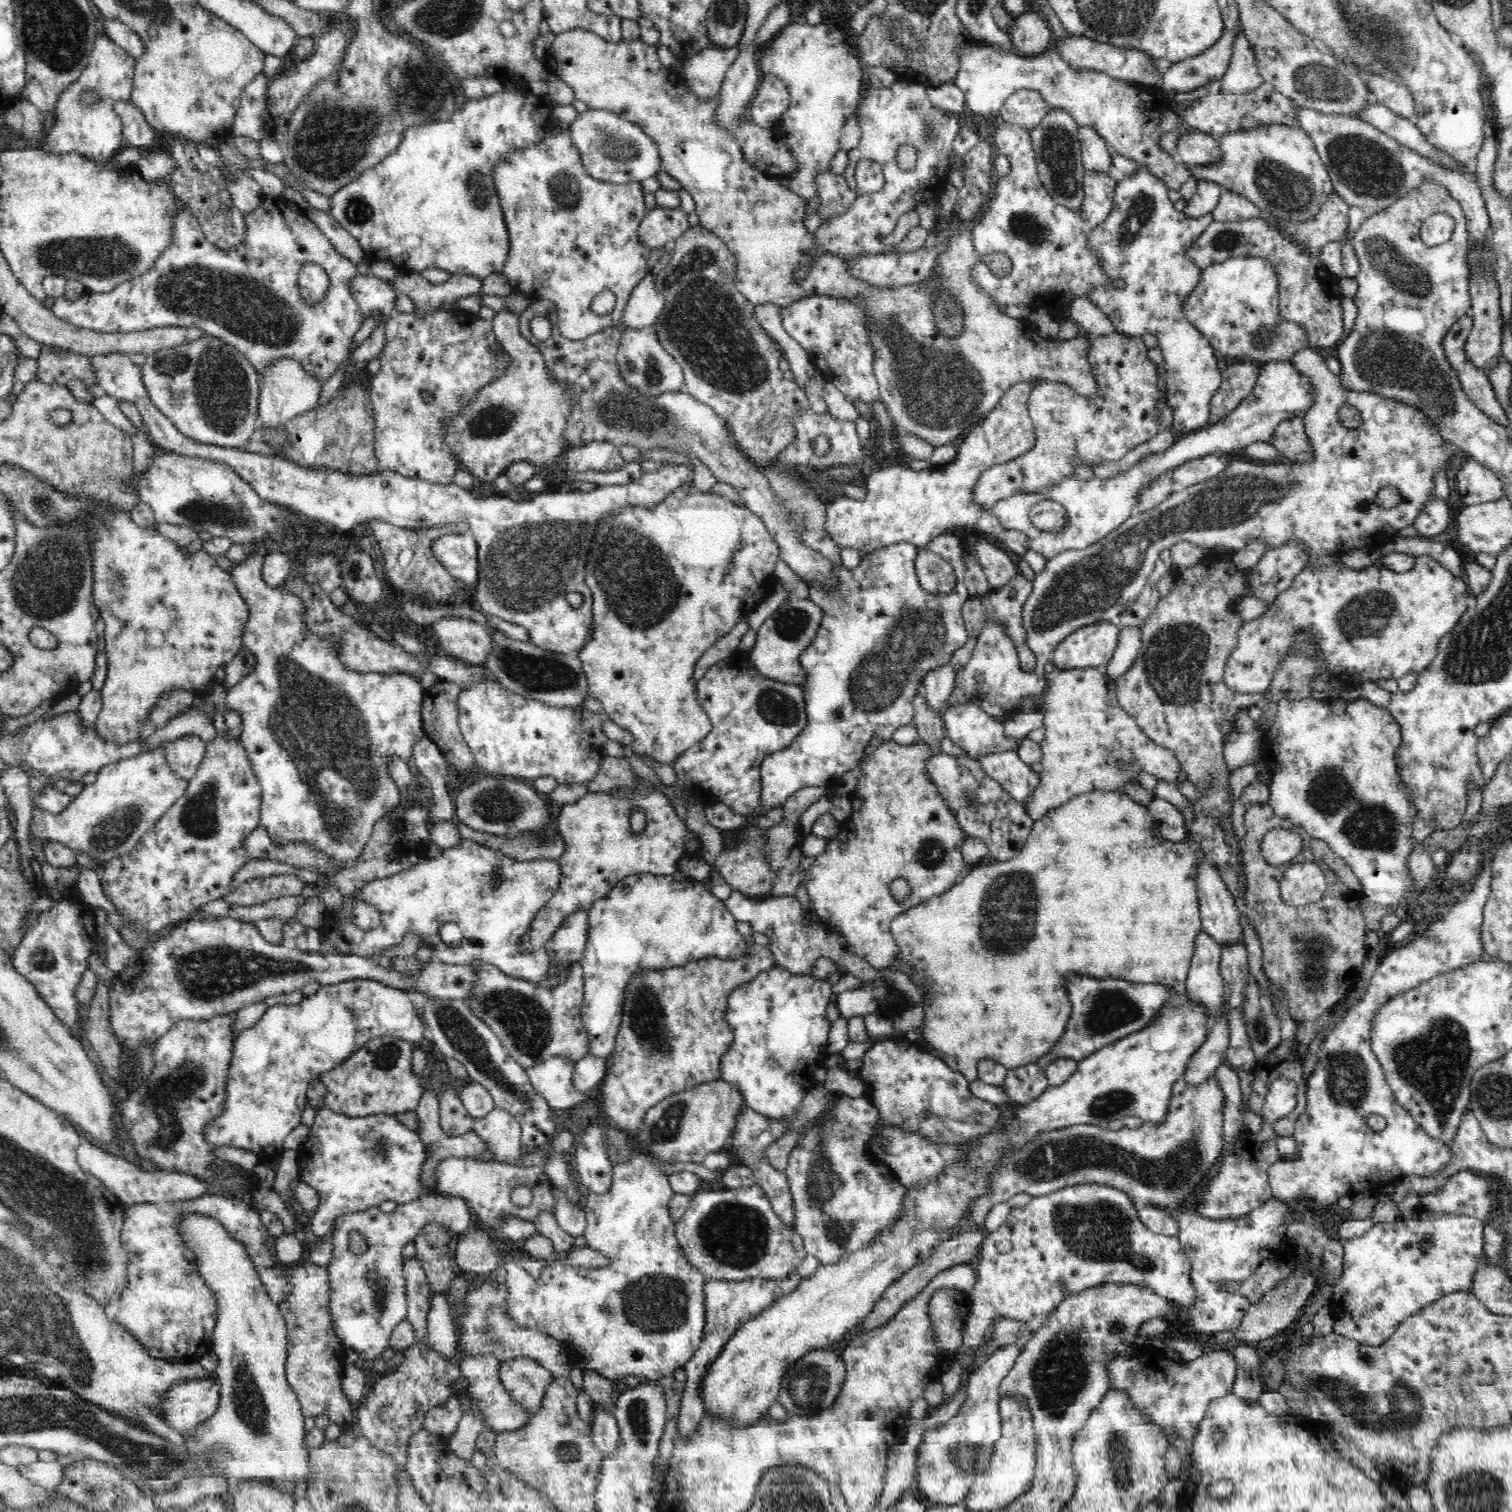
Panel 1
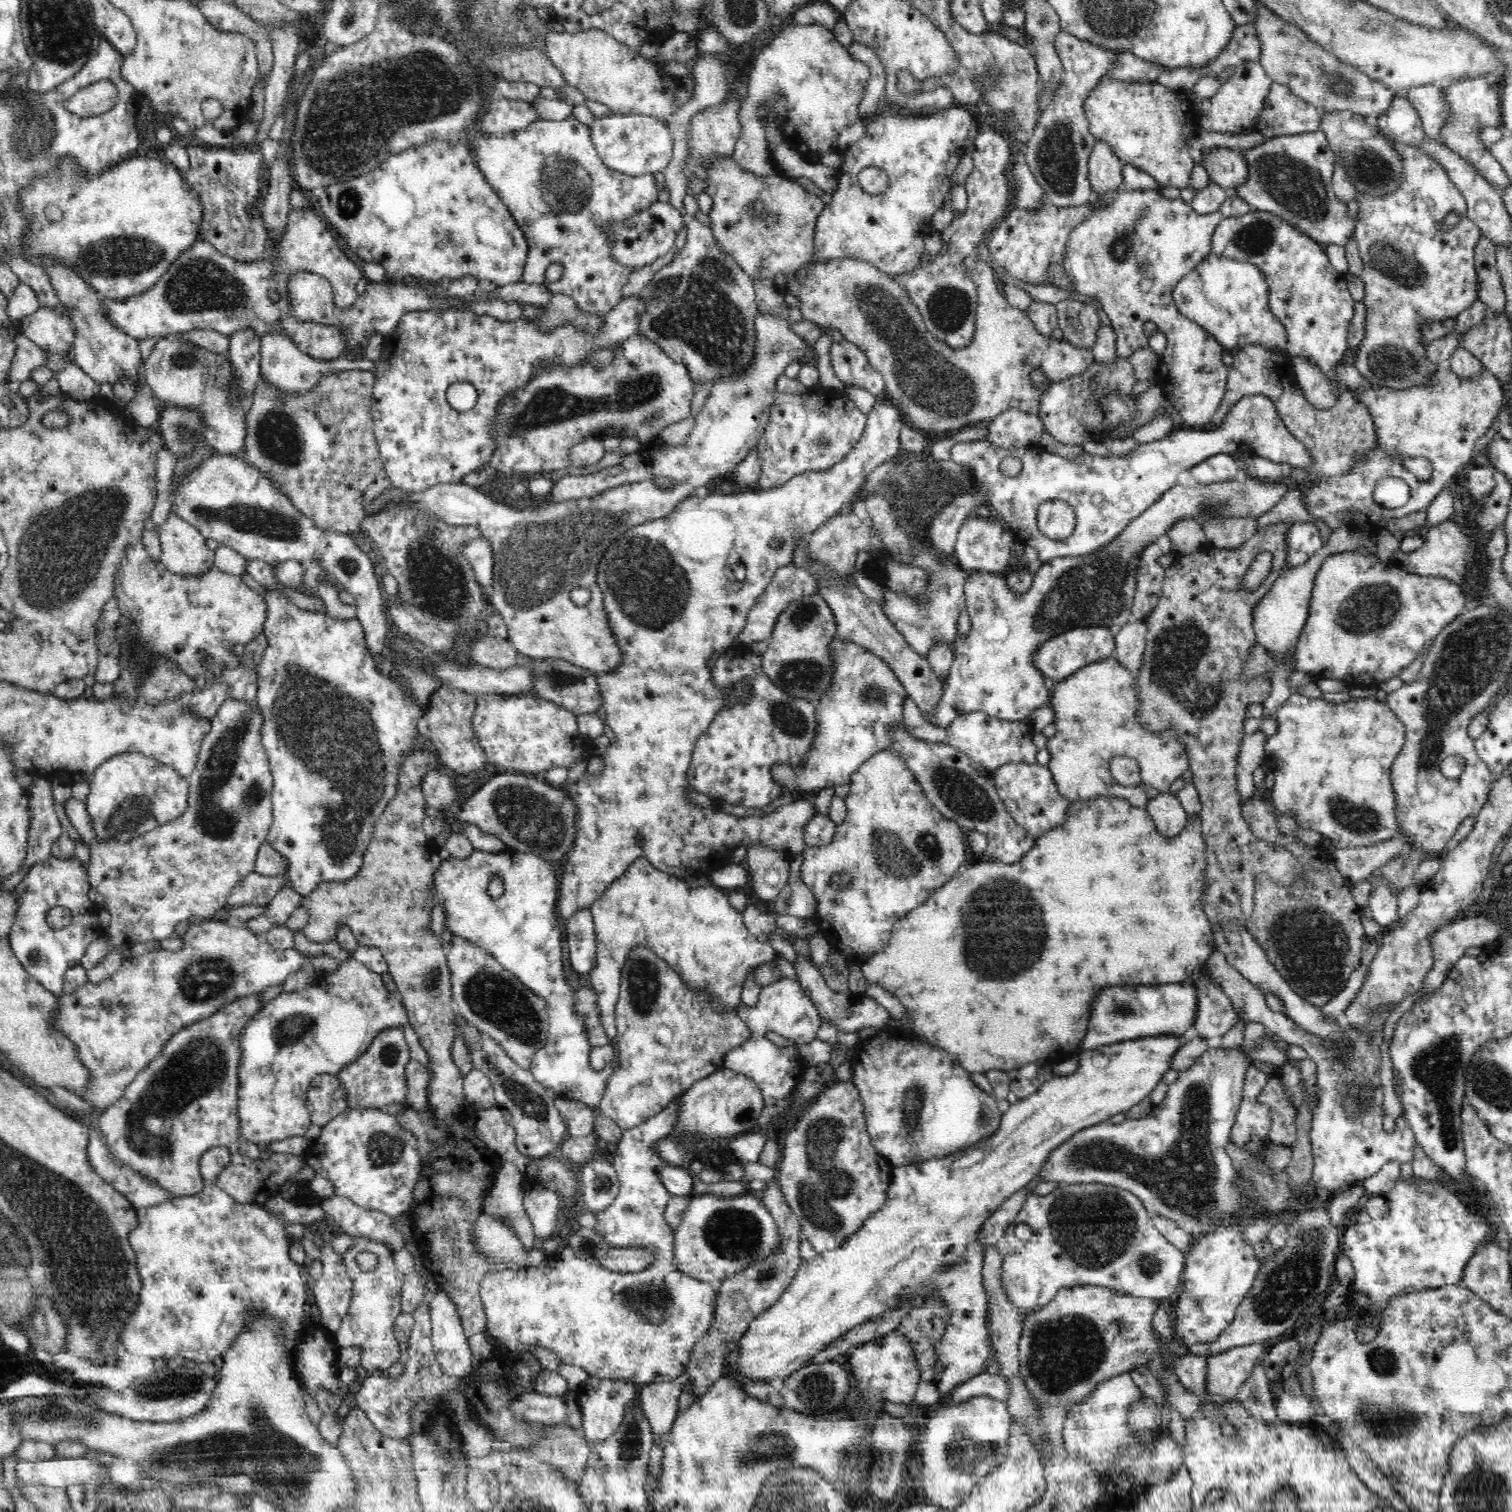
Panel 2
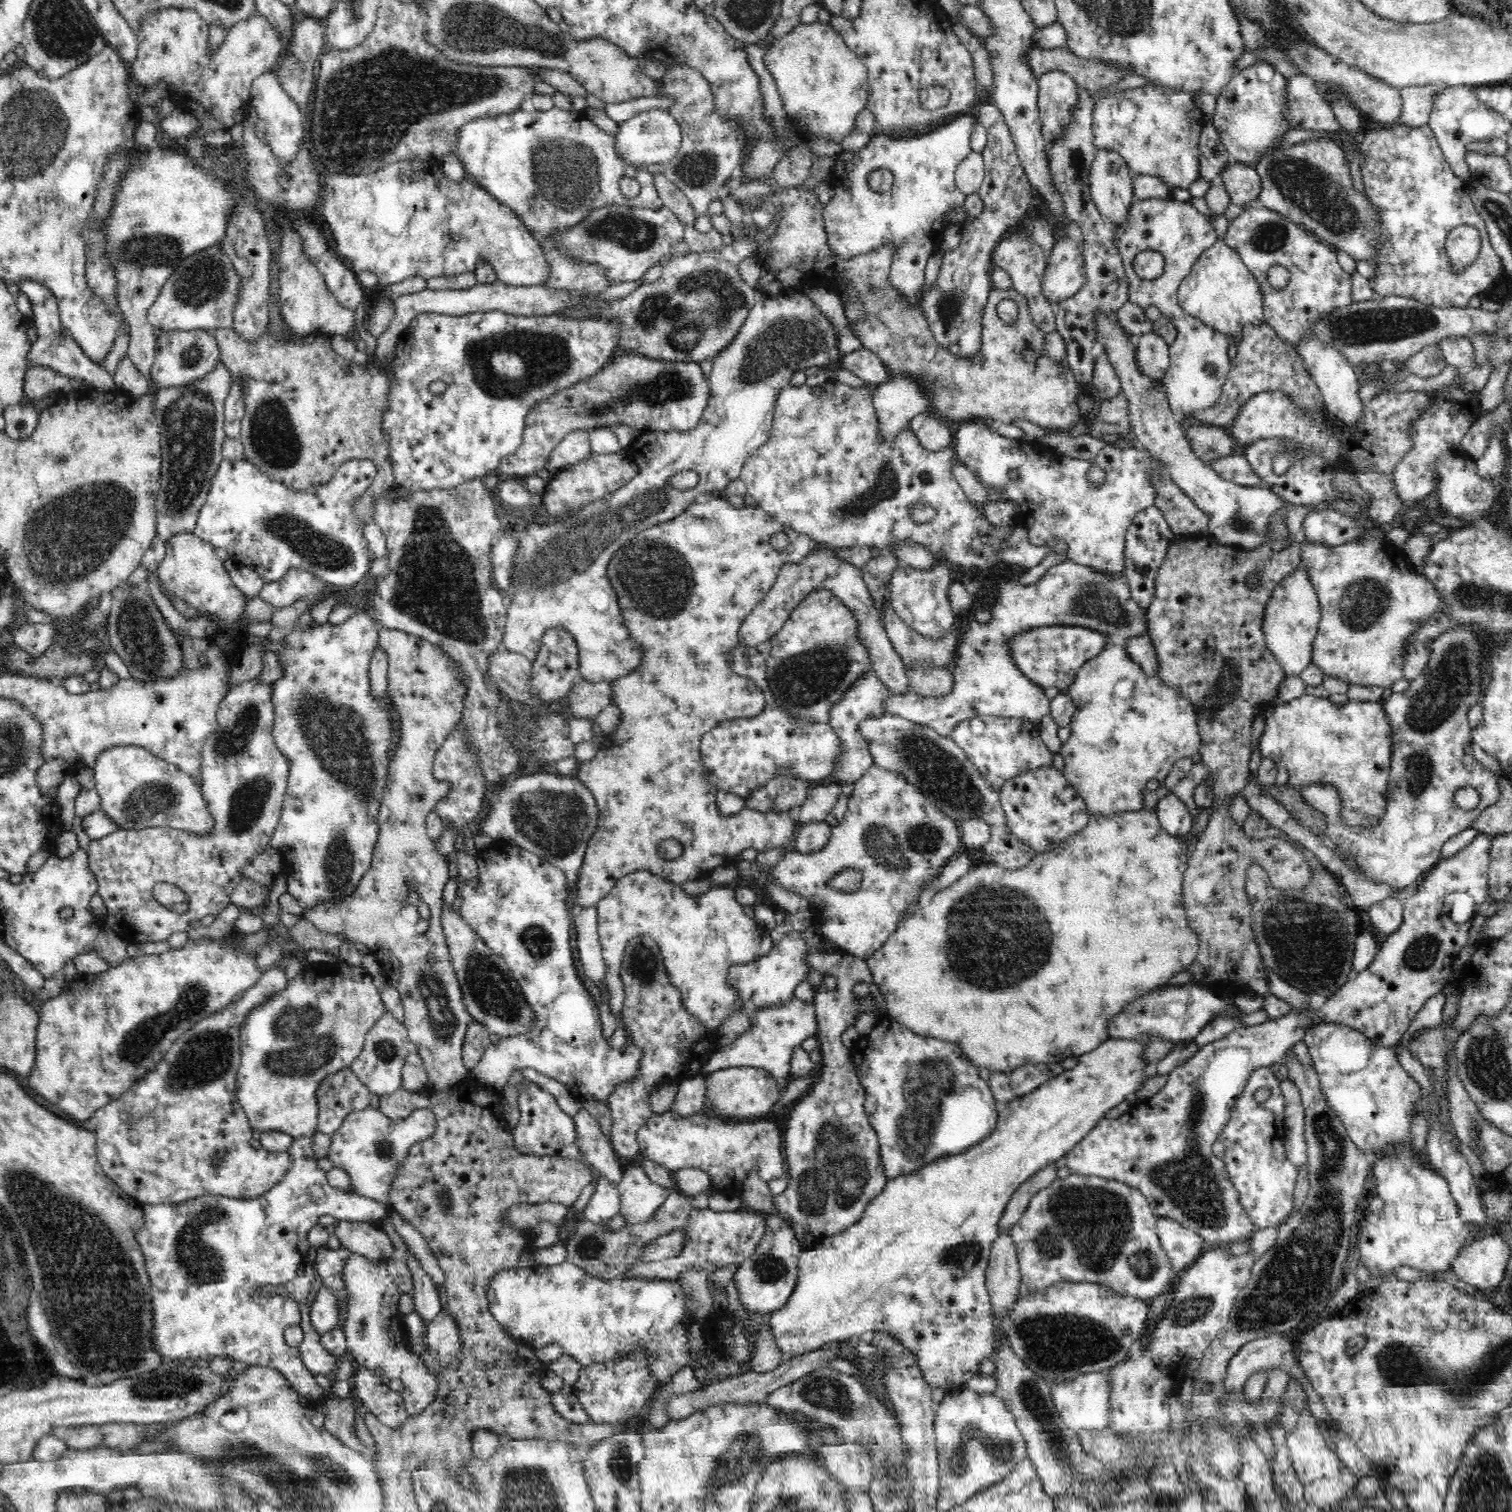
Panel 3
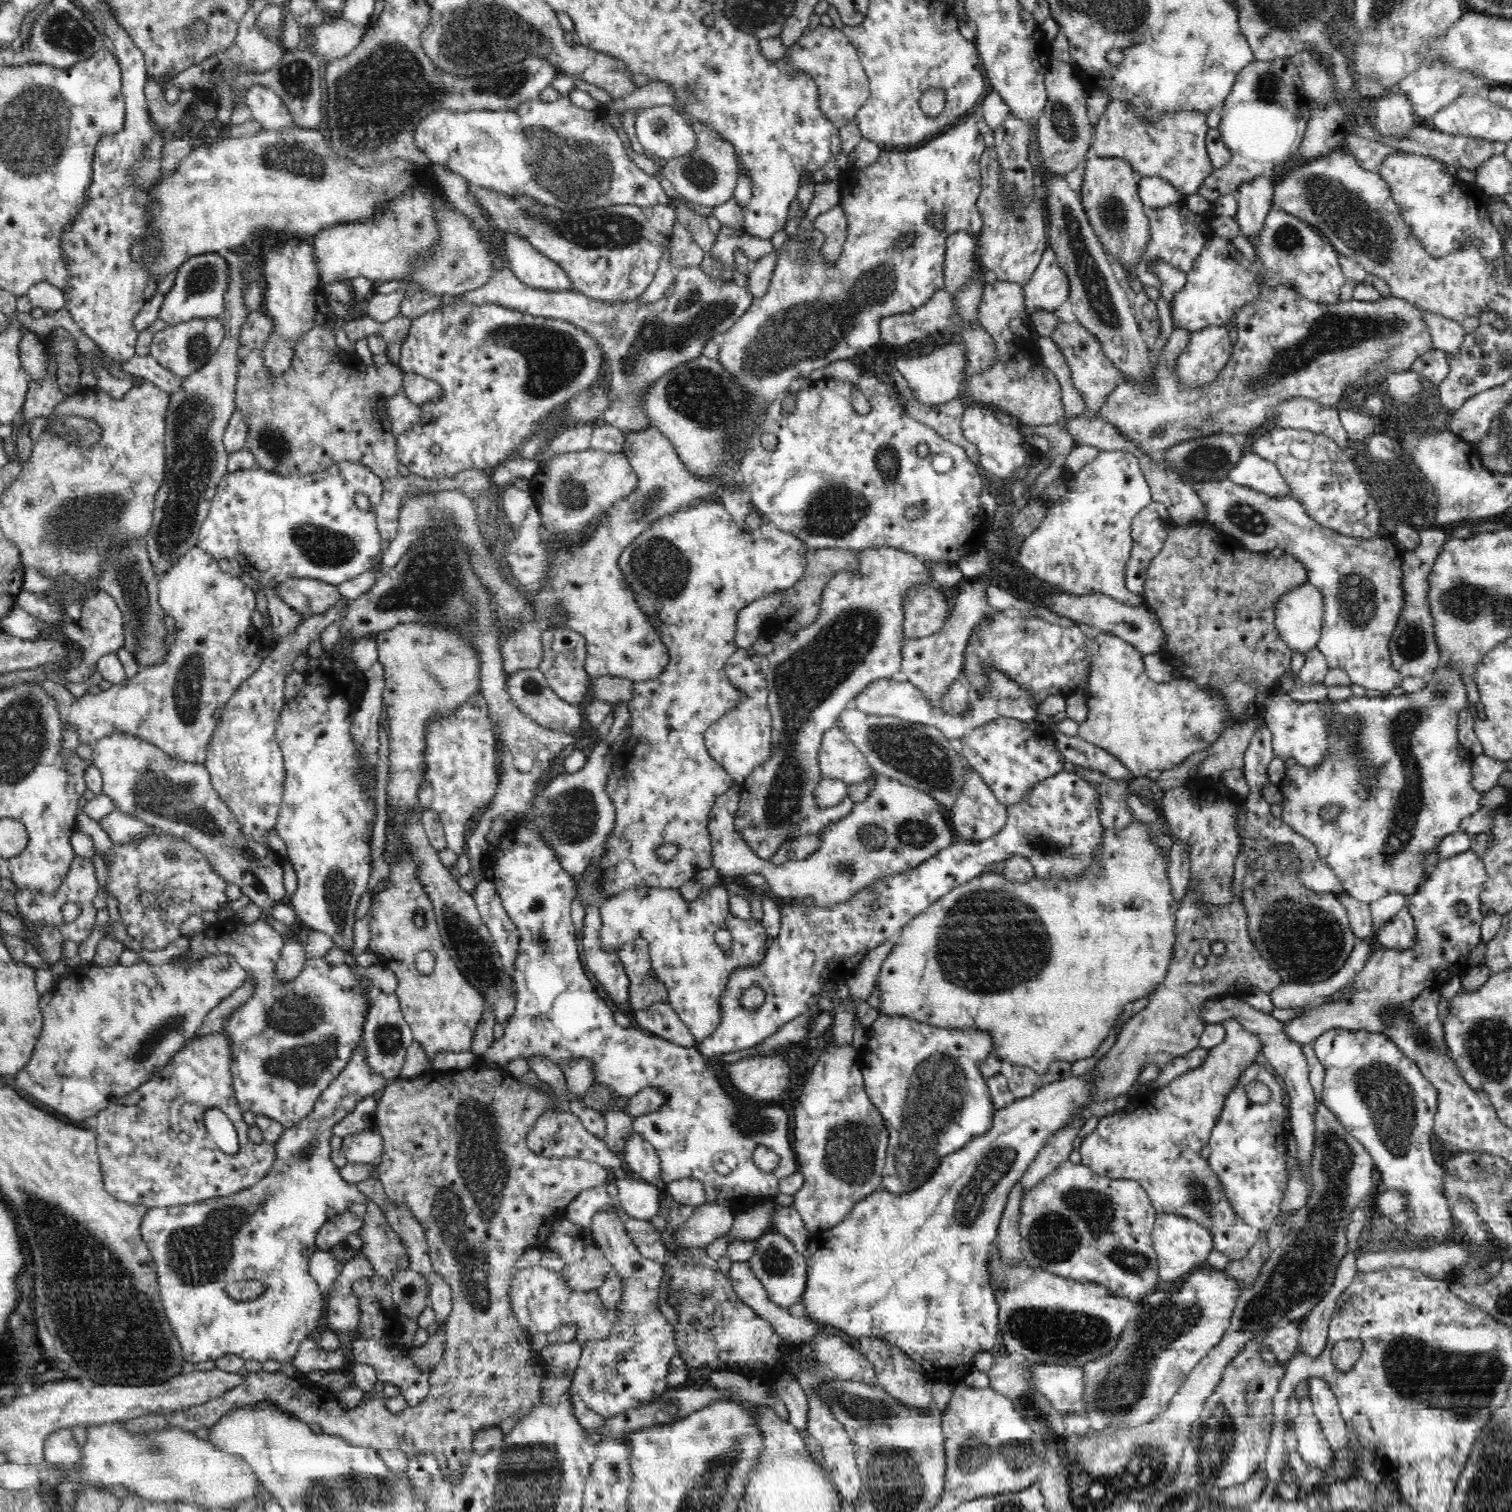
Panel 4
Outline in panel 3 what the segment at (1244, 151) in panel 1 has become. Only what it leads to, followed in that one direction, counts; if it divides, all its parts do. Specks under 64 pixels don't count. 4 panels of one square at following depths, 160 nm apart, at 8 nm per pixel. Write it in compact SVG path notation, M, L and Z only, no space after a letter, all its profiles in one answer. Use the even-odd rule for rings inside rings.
M1324 136L1324 138L1312 138L1303 144L1281 146L1264 154L1254 168L1262 182L1262 192L1258 200L1266 208L1287 216L1292 222L1314 233L1326 245L1337 251L1346 252L1356 261L1362 260L1370 265L1374 264L1372 258L1376 256L1376 250L1380 247L1378 241L1381 220L1377 215L1379 212L1375 210L1375 204L1371 204L1370 199L1364 196L1364 193L1361 194L1354 189L1350 176L1350 161L1340 149L1337 139Z

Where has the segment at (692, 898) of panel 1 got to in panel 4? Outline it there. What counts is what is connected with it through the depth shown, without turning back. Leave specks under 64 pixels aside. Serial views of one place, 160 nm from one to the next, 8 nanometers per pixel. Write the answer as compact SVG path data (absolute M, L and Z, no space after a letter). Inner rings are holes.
M716 885L687 902L679 889L639 886L609 896L599 907L601 948L606 952L619 952L630 940L646 939L650 945L654 973L666 985L669 1003L698 1043L708 1038L720 1024L719 1000L730 973L740 967L761 963L772 943L761 921L732 915L730 892L733 890L730 886ZM718 930L727 930L732 935L729 951L724 951L716 943L714 934Z

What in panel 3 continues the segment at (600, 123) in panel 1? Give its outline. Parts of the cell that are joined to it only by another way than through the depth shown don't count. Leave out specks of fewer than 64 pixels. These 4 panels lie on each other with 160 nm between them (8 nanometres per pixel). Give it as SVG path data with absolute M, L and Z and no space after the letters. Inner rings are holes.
M652 109L639 112L634 118L618 123L616 153L626 164L636 164L646 168L649 164L667 165L678 154L682 144L682 129L668 110Z

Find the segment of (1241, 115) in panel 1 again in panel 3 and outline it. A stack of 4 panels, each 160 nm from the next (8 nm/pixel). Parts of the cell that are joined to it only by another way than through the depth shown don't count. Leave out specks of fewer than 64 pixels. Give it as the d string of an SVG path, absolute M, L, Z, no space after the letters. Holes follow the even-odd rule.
M1292 75L1287 80L1286 100L1285 114L1290 129L1323 130L1329 134L1342 130L1332 106L1306 75Z

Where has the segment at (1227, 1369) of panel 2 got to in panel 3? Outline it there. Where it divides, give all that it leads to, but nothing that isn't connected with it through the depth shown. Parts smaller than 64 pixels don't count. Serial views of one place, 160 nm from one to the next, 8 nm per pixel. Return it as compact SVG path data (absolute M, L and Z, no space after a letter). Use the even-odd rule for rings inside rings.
M1272 1334L1272 1336L1266 1336L1266 1338L1258 1338L1251 1340L1244 1346L1239 1348L1239 1352L1232 1356L1232 1360L1228 1363L1226 1369L1226 1378L1223 1380L1225 1392L1236 1392L1238 1388L1244 1388L1245 1382L1256 1372L1260 1370L1266 1370L1269 1368L1282 1368L1284 1371L1288 1371L1291 1377L1294 1377L1296 1381L1302 1383L1304 1391L1308 1395L1307 1406L1311 1411L1311 1414L1316 1418L1321 1418L1326 1423L1329 1431L1333 1433L1333 1430L1337 1427L1331 1420L1329 1410L1326 1410L1324 1403L1321 1401L1320 1395L1313 1389L1311 1380L1306 1376L1306 1373L1301 1369L1296 1356L1294 1356L1294 1346L1290 1339L1282 1334Z

